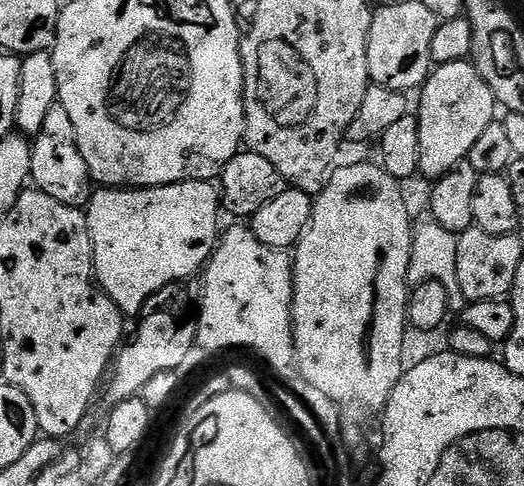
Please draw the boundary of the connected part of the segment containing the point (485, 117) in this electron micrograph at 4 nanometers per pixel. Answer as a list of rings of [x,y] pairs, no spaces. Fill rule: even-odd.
[[[465,59],[435,66],[422,84],[420,94],[422,100],[418,103],[418,111],[416,110],[420,137],[418,169],[430,181],[437,181],[441,175],[453,171],[469,156],[480,133],[484,133],[484,129],[495,122],[496,97],[473,62]]]

